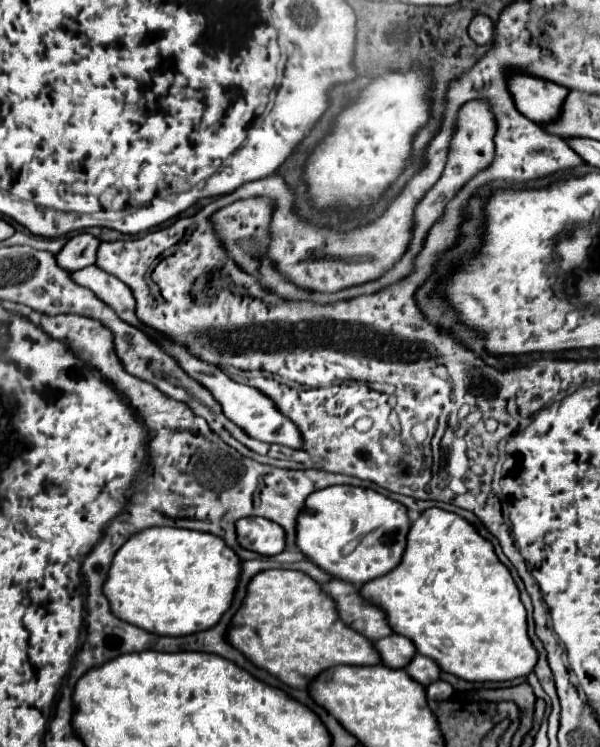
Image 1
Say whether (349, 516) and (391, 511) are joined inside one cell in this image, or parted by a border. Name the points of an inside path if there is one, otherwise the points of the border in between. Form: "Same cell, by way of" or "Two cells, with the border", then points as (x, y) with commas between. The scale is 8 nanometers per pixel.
Same cell, by way of (370, 518)

